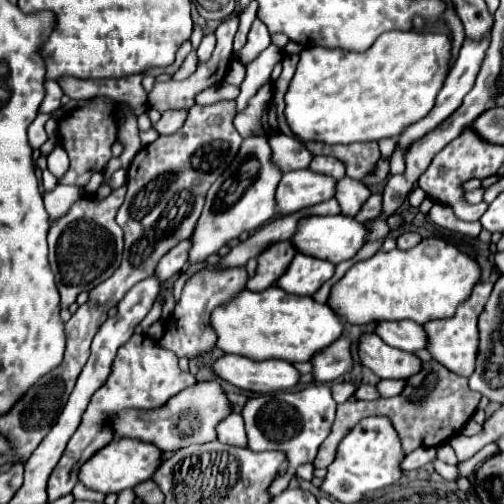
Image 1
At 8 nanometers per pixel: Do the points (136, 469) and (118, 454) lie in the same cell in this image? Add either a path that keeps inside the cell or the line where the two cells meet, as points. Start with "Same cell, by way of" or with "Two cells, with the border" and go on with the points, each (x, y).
Same cell, by way of (124, 464)

